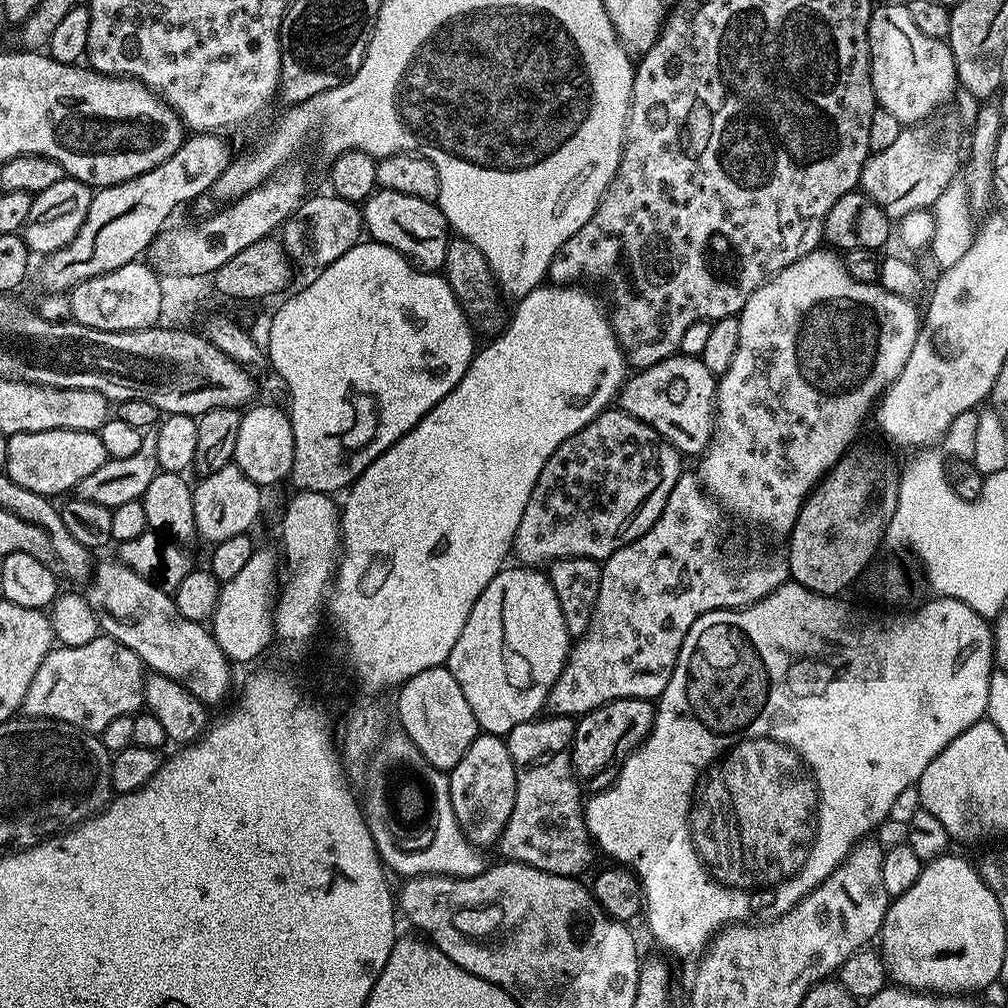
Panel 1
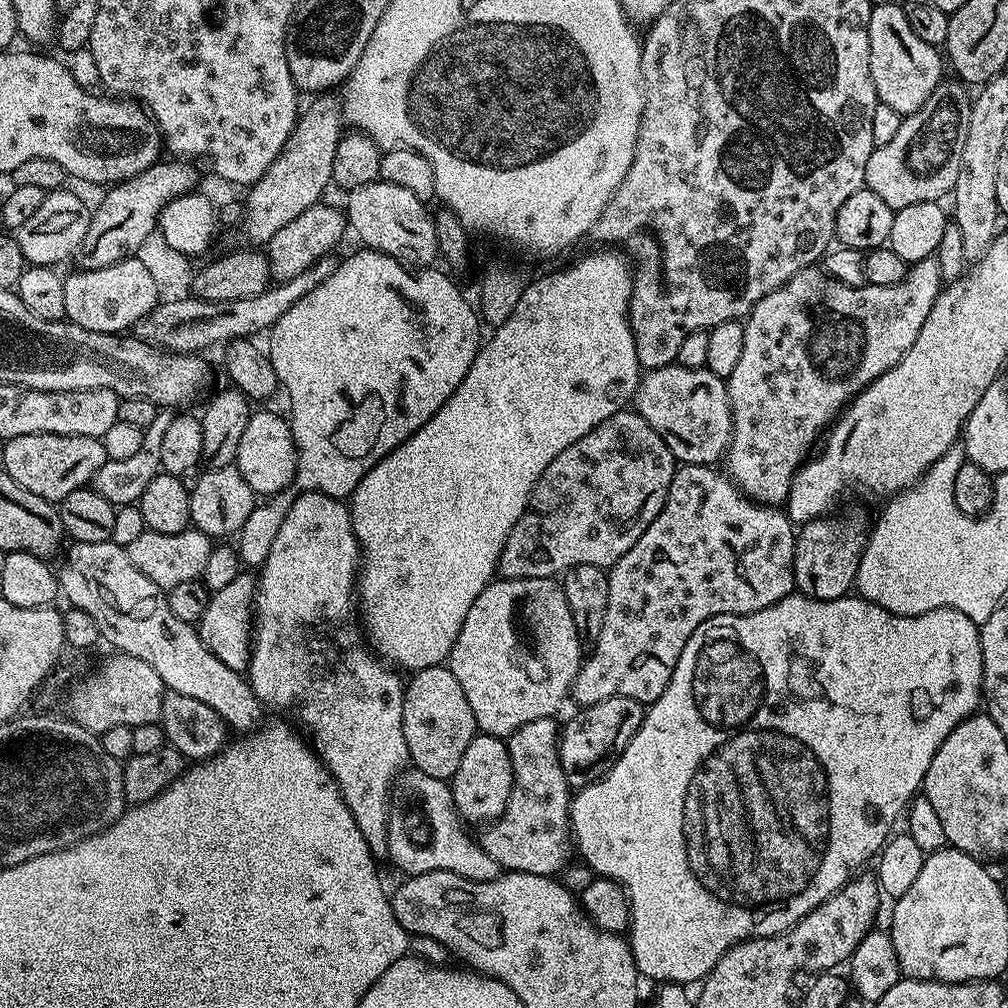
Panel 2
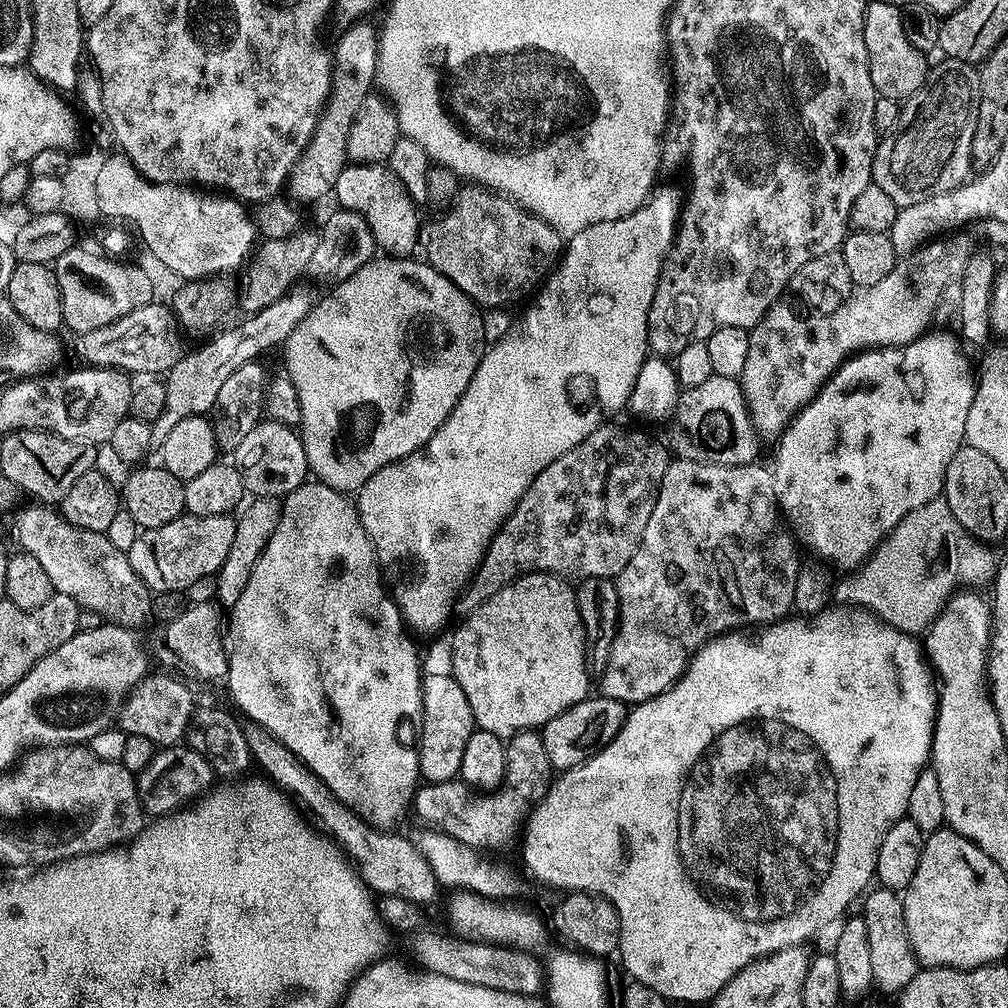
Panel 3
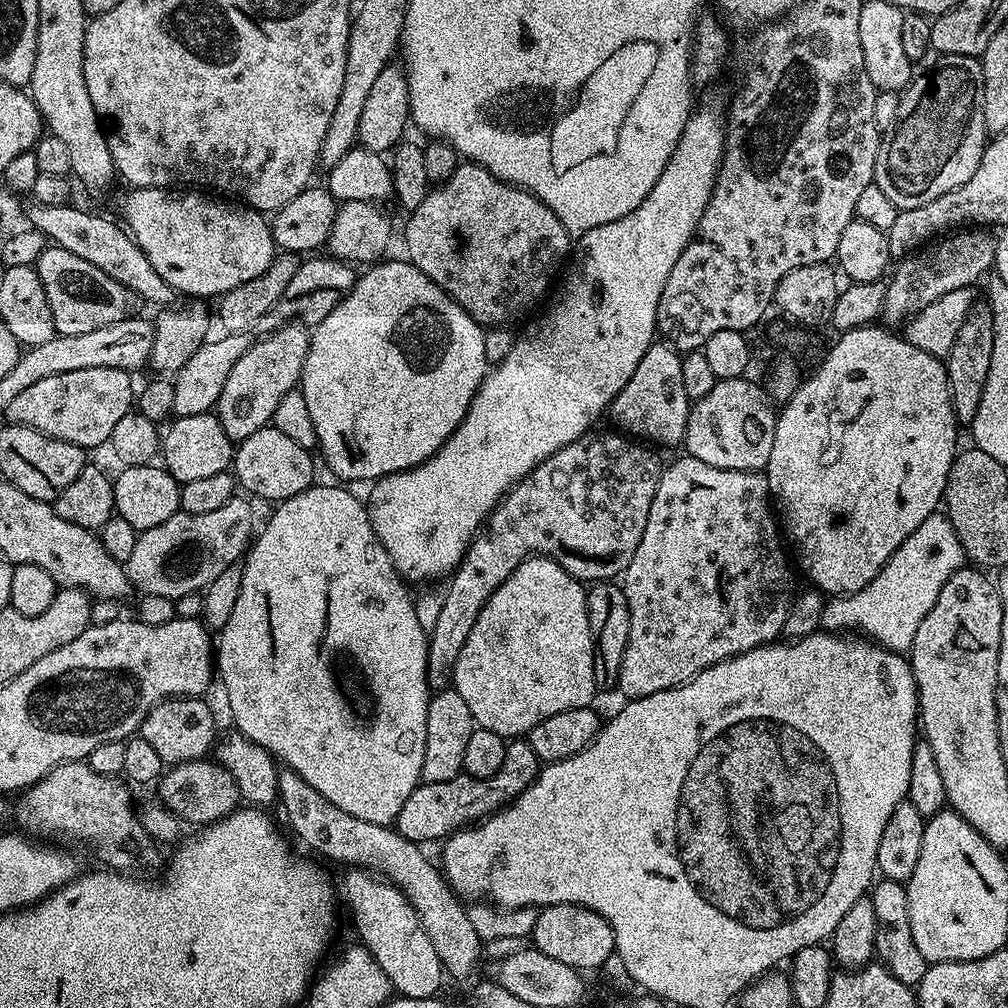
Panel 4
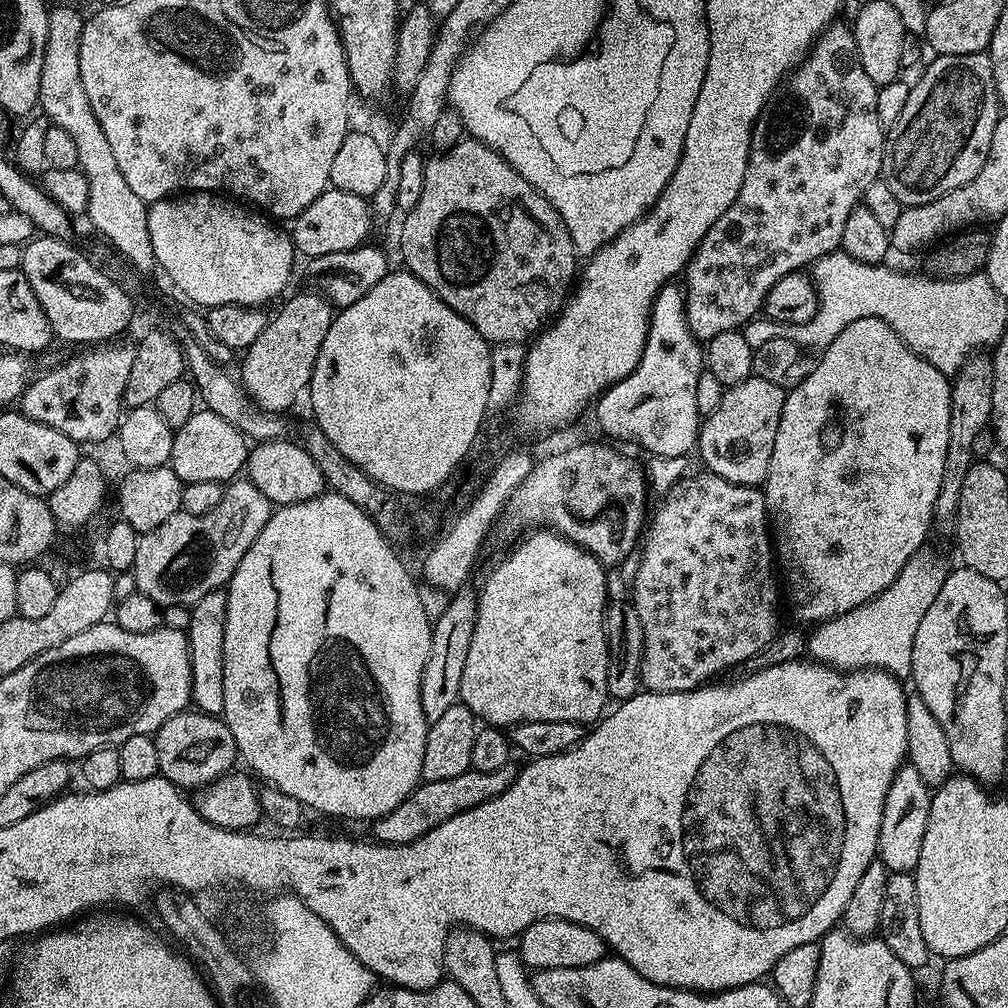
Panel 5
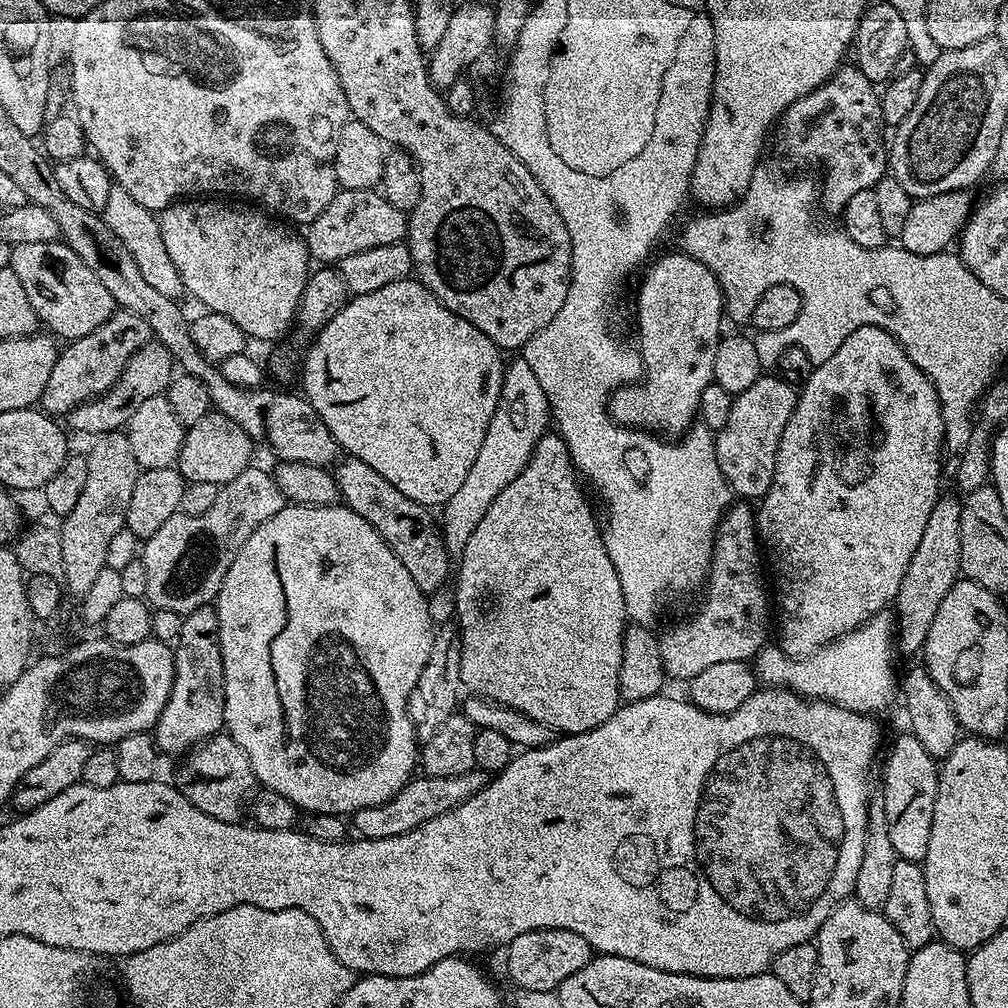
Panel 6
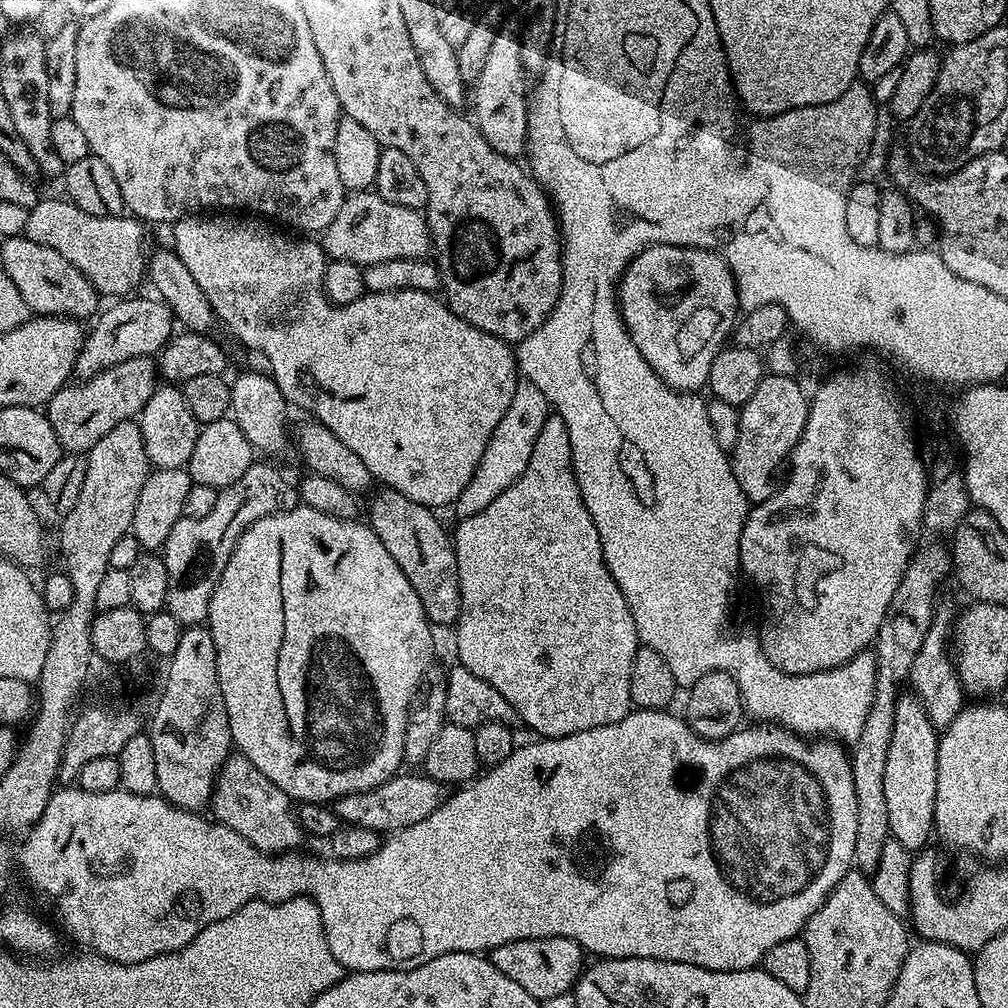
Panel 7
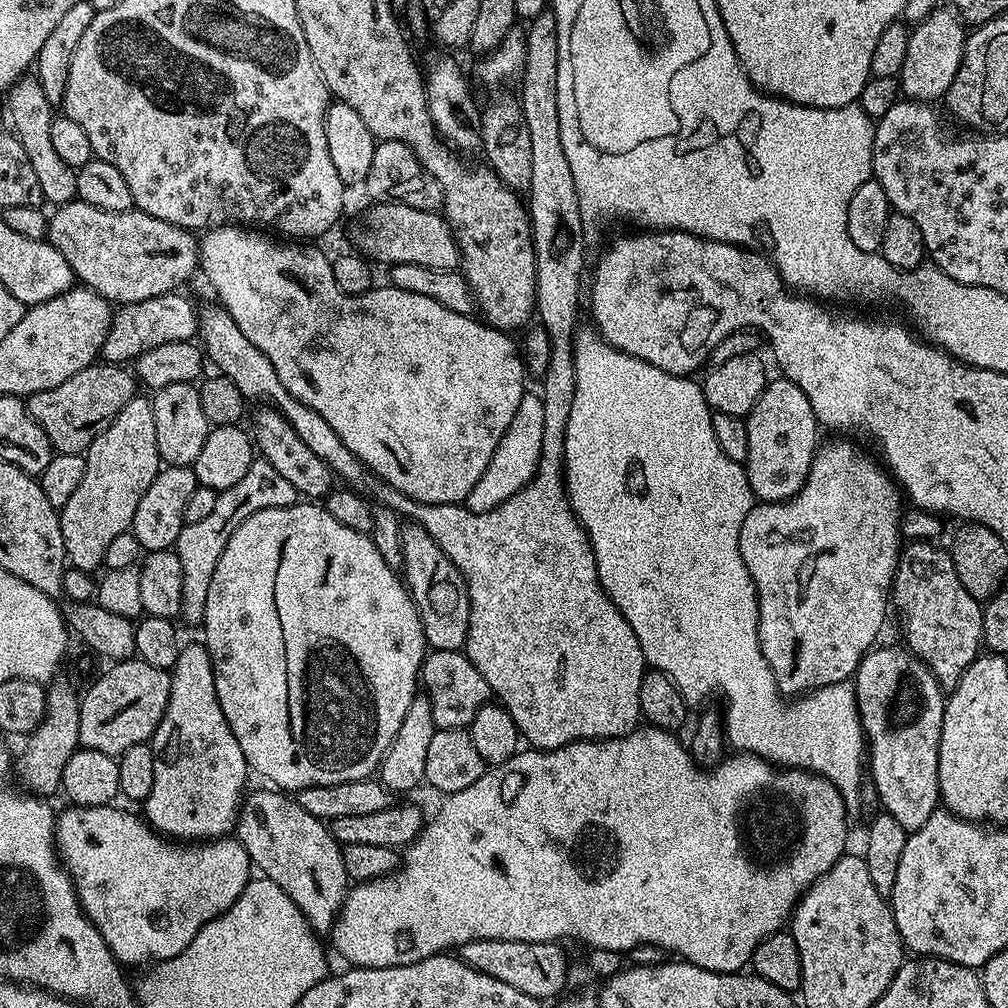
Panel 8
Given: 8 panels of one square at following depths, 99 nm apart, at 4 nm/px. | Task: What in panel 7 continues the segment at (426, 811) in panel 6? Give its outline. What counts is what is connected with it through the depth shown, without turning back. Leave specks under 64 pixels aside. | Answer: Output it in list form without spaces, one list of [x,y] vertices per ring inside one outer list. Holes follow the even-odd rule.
[[[426,774],[404,775],[391,776],[377,788],[338,798],[334,802],[336,816],[345,825],[365,827],[366,830],[376,831],[379,834],[395,834],[406,826],[415,826],[417,822],[422,822],[422,818],[430,818],[430,814],[434,814],[434,810],[438,810],[438,806],[442,806],[445,802],[445,785]]]

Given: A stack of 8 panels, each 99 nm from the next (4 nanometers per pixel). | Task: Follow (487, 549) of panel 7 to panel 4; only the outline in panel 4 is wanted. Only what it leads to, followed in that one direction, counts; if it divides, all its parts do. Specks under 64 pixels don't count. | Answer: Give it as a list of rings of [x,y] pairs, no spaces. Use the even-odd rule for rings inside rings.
[[[531,556],[523,560],[494,590],[494,594],[482,606],[462,654],[452,671],[451,687],[470,706],[475,727],[494,730],[505,738],[524,738],[538,722],[546,722],[562,710],[578,710],[589,707],[598,695],[594,670],[596,669],[596,641],[592,638],[590,618],[586,614],[585,585],[573,578],[557,560],[548,556]]]

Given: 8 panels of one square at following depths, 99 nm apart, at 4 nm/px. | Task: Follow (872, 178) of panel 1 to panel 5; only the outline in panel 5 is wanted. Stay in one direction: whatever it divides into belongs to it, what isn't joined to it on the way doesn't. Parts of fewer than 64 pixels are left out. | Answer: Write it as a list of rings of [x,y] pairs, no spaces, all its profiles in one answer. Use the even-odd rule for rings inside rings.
[[[987,51],[957,56],[936,56],[933,64],[921,74],[908,89],[906,106],[898,122],[887,129],[884,142],[884,157],[880,167],[886,186],[898,198],[901,206],[934,202],[958,186],[966,186],[982,170],[990,154],[990,142],[994,138],[994,126],[998,126],[1002,115],[1002,105],[990,66]]]

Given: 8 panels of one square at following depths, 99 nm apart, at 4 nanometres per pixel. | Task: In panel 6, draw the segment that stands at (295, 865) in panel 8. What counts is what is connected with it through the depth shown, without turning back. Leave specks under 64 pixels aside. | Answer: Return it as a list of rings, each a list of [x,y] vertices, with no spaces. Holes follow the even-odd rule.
[[[213,736],[203,744],[196,745],[179,764],[180,769],[176,772],[176,780],[174,779],[175,787],[190,802],[194,802],[202,814],[210,814],[210,818],[218,818],[227,824],[235,824],[241,819],[240,811],[243,808],[245,811],[258,781],[250,766],[250,758],[246,758],[246,750],[242,750],[242,746],[238,746],[232,736]]]

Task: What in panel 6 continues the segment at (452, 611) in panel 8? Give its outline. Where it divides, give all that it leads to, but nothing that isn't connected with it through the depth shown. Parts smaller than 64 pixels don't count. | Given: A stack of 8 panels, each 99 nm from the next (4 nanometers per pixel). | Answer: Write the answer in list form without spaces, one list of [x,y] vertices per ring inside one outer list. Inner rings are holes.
[[[345,455],[335,465],[334,475],[340,491],[340,500],[347,507],[362,514],[362,518],[366,518],[366,522],[370,522],[370,526],[378,530],[386,546],[394,550],[398,562],[406,566],[406,571],[410,573],[410,578],[414,578],[416,585],[426,594],[441,591],[447,585],[444,583],[447,580],[449,583],[450,580],[450,557],[448,548],[444,545],[441,529],[438,527],[437,517],[435,520],[432,517],[433,513],[423,504],[406,498],[406,494],[402,494],[398,486],[390,486],[390,482],[386,482],[386,478],[378,474],[378,470],[366,466],[366,462],[358,458]]]

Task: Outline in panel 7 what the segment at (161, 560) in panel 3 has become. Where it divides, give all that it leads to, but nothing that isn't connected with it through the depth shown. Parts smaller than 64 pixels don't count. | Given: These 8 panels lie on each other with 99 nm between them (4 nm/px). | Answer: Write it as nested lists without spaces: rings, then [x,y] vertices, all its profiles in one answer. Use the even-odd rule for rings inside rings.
[[[253,462],[238,482],[219,489],[218,502],[214,502],[210,514],[202,518],[183,516],[174,522],[174,530],[170,530],[170,538],[166,538],[162,549],[166,566],[164,608],[174,614],[182,625],[203,625],[208,618],[210,598],[218,586],[218,578],[222,578],[222,570],[226,570],[226,562],[230,562],[230,554],[234,554],[234,546],[244,531],[254,522],[273,516],[275,512],[288,512],[297,504],[298,488],[295,483],[291,484],[278,469]]]

